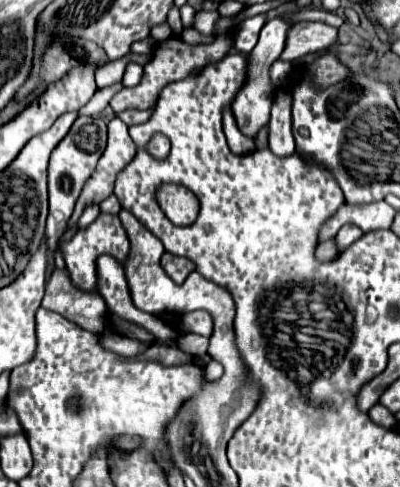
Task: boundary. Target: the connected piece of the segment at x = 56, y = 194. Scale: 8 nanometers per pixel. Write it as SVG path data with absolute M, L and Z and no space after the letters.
M78 117L76 123L72 125L70 133L62 139L62 143L52 151L52 157L50 157L50 165L48 165L48 202L49 212L46 220L46 235L48 235L48 277L46 281L50 281L50 275L54 271L54 251L56 251L56 245L58 245L58 239L64 235L66 231L66 225L68 225L68 219L74 211L74 203L84 187L84 183L90 179L90 175L94 173L96 169L96 163L98 159L102 157L104 153L104 147L106 147L106 125L102 119L94 119L94 117Z

